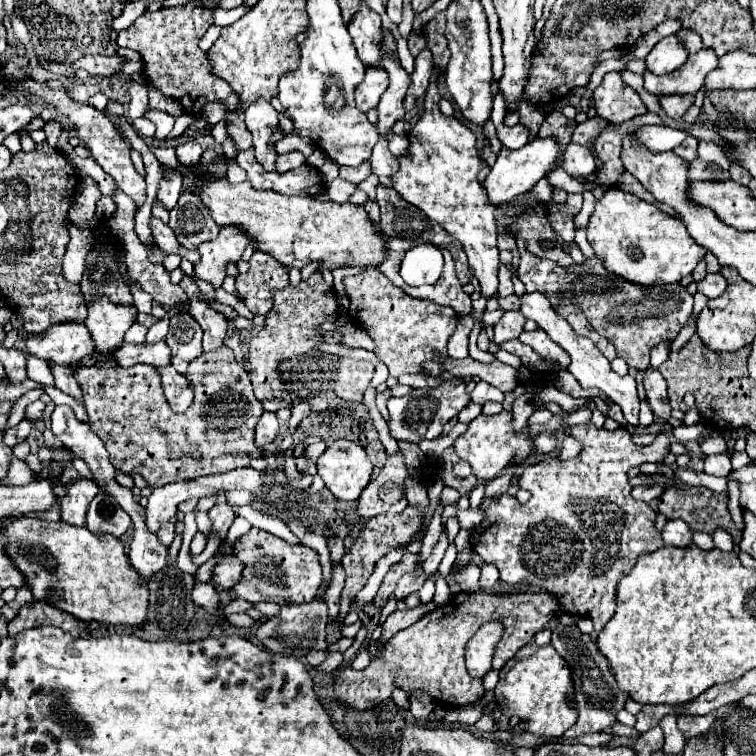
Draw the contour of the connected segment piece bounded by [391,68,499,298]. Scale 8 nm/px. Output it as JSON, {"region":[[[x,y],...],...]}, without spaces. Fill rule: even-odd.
{"region":[[[437,68],[433,70],[427,94],[423,98],[423,108],[425,114],[419,118],[419,122],[415,124],[415,128],[409,132],[409,148],[405,156],[397,156],[399,160],[399,170],[391,176],[393,188],[413,206],[417,206],[419,210],[423,210],[431,220],[439,222],[453,238],[457,238],[463,244],[463,250],[469,256],[469,266],[475,270],[475,276],[479,280],[481,286],[481,294],[485,294],[487,298],[497,292],[499,280],[497,280],[497,270],[499,270],[499,250],[497,250],[497,228],[495,228],[495,206],[489,202],[485,188],[479,184],[477,174],[479,170],[485,166],[485,162],[481,162],[477,146],[475,146],[475,132],[469,130],[461,120],[457,118],[445,118],[439,110],[439,84],[437,84],[439,76],[437,76]]]}

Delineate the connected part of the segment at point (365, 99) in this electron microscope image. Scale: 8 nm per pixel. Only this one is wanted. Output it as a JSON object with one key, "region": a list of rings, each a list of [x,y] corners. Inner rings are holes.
{"region":[[[367,66],[363,82],[355,88],[355,102],[357,108],[367,112],[377,106],[381,94],[385,92],[385,86],[389,82],[387,72],[381,66]]]}

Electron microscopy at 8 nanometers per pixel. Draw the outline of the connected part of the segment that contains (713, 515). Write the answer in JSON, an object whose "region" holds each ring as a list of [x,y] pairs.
{"region":[[[673,486],[665,488],[663,496],[657,502],[657,512],[665,514],[669,520],[673,520],[673,518],[685,520],[691,530],[713,534],[715,528],[725,528],[727,532],[731,532],[735,544],[739,544],[739,540],[741,540],[741,534],[735,528],[735,524],[731,522],[731,516],[729,516],[729,510],[727,510],[727,496],[725,494],[717,494],[717,492],[709,490],[709,488],[703,488],[703,486],[699,486],[699,488],[697,486],[689,486],[685,490],[677,490]]]}

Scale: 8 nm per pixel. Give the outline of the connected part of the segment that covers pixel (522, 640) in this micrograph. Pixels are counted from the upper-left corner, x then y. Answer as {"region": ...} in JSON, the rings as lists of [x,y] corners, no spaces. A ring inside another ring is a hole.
{"region":[[[487,590],[479,592],[459,592],[451,598],[447,606],[439,606],[425,614],[413,626],[397,632],[387,642],[371,640],[369,654],[371,662],[365,670],[355,670],[351,664],[335,670],[335,696],[343,706],[365,710],[391,696],[393,686],[411,690],[425,690],[437,702],[447,704],[467,704],[483,696],[483,684],[479,678],[471,678],[465,666],[467,642],[473,634],[487,622],[499,622],[503,626],[503,636],[495,646],[493,666],[501,668],[509,658],[515,656],[519,648],[531,642],[533,634],[543,630],[551,614],[557,610],[557,600],[543,590],[523,592],[523,594],[493,594]]]}

